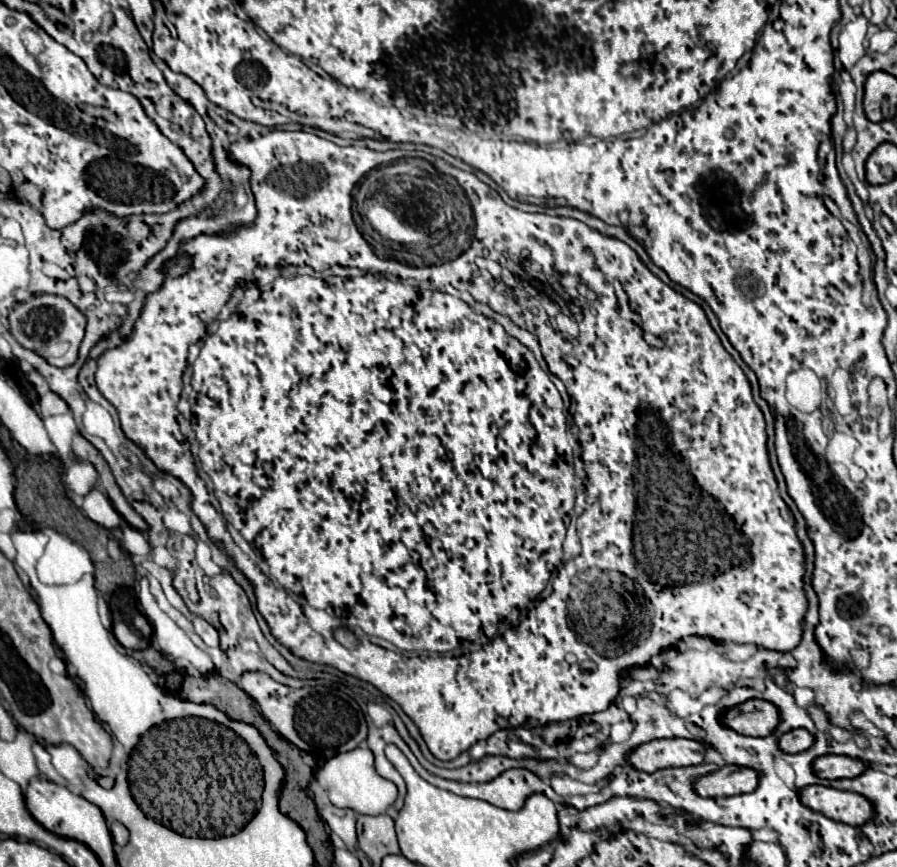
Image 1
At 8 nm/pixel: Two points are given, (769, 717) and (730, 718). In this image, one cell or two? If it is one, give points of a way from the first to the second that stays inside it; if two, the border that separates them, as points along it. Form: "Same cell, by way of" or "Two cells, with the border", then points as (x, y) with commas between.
Same cell, by way of (736, 722)

